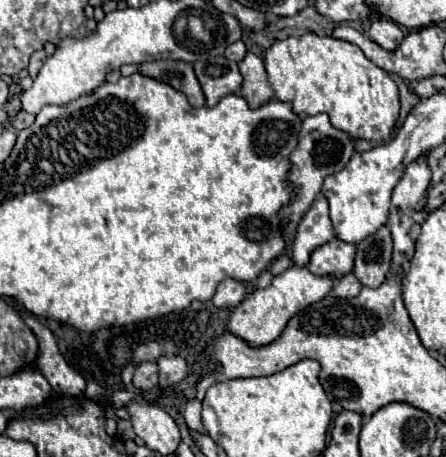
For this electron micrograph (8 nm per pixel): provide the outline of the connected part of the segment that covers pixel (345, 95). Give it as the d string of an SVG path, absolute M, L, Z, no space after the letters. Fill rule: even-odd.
M307 32L303 36L287 36L285 40L275 42L265 52L265 68L269 74L269 82L275 90L275 98L281 102L289 102L297 116L315 116L319 112L325 112L329 114L331 124L337 130L345 130L345 134L349 134L351 138L361 138L369 142L389 140L395 120L399 116L399 90L391 76L383 68L375 66L359 46L315 32Z

